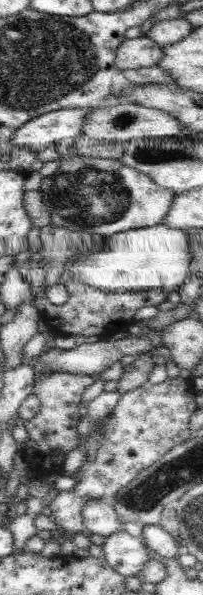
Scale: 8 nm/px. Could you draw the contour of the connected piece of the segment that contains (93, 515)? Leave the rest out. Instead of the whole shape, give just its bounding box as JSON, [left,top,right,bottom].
[83,499,124,537]

